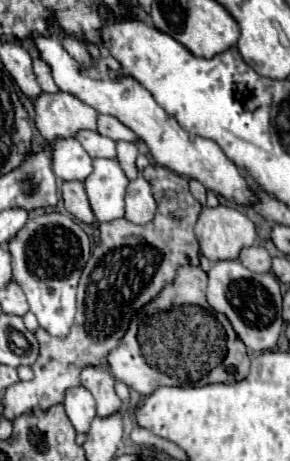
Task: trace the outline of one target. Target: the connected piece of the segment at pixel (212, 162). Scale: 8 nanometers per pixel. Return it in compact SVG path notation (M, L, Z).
M32 33L28 43L34 45L40 53L40 59L50 65L54 83L58 85L60 91L76 95L84 105L96 109L98 113L112 115L120 123L130 127L150 147L150 153L152 153L156 163L172 169L174 173L178 173L182 177L190 177L190 179L200 181L206 189L220 193L220 195L232 199L238 205L252 205L254 193L248 187L248 179L244 179L240 175L238 167L224 155L224 151L220 151L218 143L184 131L176 123L176 119L172 119L172 115L168 115L156 103L156 99L152 99L152 93L142 83L138 83L136 79L132 79L124 73L118 73L110 79L100 79L100 81L90 79L84 73L84 69L88 65L72 59L72 55L68 55L68 51L64 51L60 35L48 35L46 37L46 35L40 35L40 33Z

